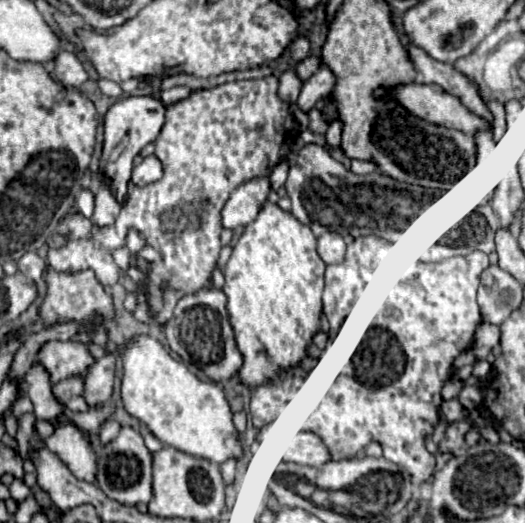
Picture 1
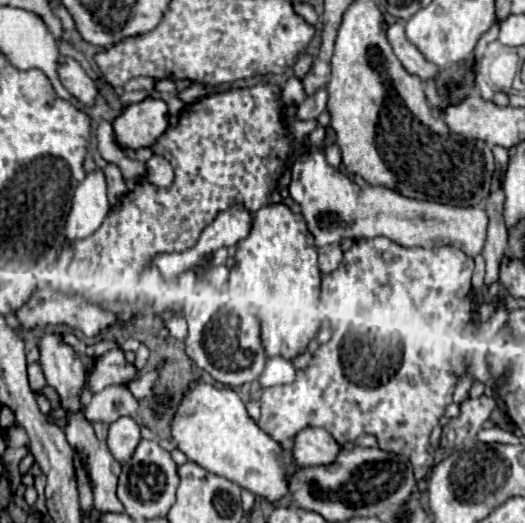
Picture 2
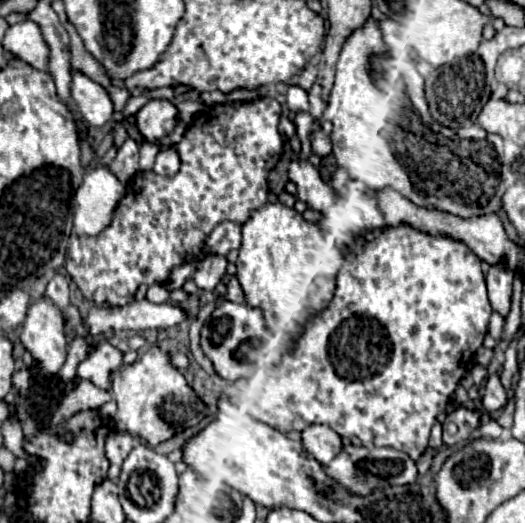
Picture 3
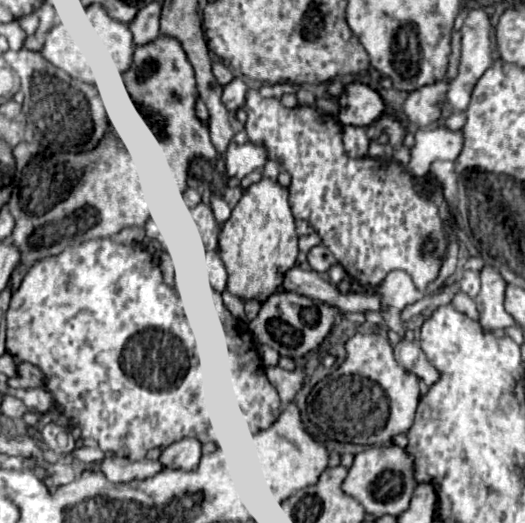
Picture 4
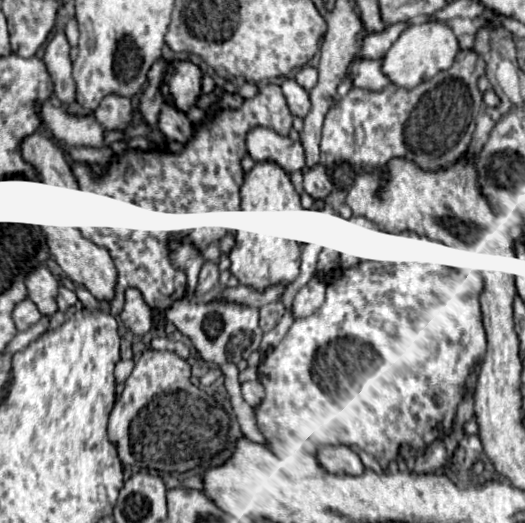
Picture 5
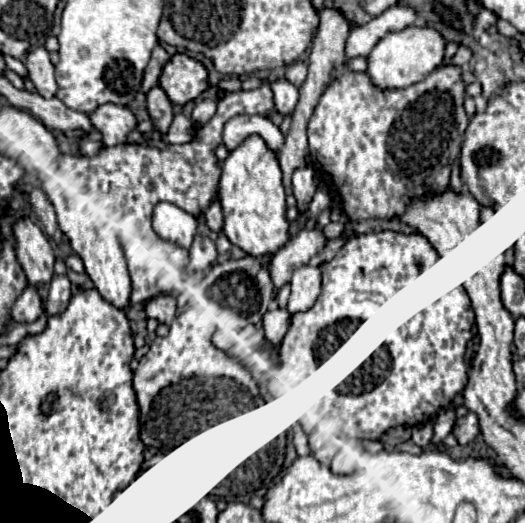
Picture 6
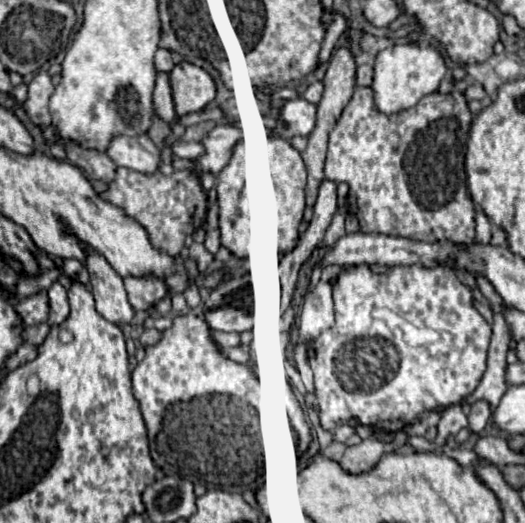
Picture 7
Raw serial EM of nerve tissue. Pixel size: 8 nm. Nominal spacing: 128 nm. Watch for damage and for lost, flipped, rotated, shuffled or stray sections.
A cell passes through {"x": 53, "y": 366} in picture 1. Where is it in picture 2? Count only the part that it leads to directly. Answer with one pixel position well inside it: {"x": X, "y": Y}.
{"x": 112, "y": 368}

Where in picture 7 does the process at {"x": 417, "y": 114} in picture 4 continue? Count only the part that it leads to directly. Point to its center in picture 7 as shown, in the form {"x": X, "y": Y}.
{"x": 135, "y": 153}

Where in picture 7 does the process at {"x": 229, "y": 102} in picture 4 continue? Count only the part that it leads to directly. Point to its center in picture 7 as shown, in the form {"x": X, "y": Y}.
{"x": 298, "y": 117}

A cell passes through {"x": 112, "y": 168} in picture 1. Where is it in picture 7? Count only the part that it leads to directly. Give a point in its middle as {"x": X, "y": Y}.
{"x": 193, "y": 90}

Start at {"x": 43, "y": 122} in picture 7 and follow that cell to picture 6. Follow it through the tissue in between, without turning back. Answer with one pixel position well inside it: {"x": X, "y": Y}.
{"x": 41, "y": 72}

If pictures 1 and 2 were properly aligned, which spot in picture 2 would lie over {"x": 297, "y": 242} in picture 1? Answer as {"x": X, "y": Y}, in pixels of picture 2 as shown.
{"x": 301, "y": 248}

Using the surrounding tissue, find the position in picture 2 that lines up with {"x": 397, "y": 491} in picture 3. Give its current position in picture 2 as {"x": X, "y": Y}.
{"x": 402, "y": 496}

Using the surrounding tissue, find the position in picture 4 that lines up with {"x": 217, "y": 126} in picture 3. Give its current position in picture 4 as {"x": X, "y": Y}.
{"x": 311, "y": 119}

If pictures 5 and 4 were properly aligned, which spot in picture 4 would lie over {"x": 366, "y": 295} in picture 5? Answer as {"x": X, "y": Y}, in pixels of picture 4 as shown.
{"x": 133, "y": 290}

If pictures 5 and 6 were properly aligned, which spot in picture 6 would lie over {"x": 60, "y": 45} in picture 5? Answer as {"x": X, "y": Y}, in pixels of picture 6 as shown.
{"x": 42, "y": 44}

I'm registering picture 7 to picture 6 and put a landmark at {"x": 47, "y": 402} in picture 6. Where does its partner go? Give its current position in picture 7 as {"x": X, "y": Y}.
{"x": 42, "y": 409}

